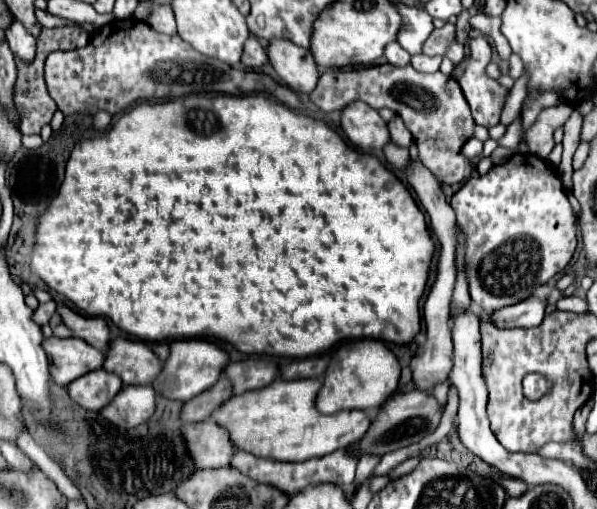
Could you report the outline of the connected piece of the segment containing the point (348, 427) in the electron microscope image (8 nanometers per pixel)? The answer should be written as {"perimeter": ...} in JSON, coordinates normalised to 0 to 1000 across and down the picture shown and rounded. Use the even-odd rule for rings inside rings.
{"perimeter":[[[461,747],[437,766],[387,778],[387,786],[370,794],[353,821],[384,849],[397,884],[410,884],[424,896],[491,908],[544,896],[598,868],[608,849],[615,849],[618,817],[608,806],[571,806],[554,817],[538,813],[528,802],[534,762],[534,747]]]}

